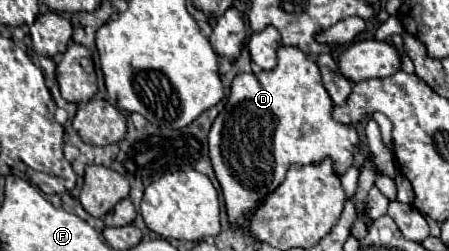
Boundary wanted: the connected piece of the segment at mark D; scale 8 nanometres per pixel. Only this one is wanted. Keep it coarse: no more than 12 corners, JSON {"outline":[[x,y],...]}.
{"outline":[[301,48],[237,74],[209,130],[229,222],[359,134]]}

